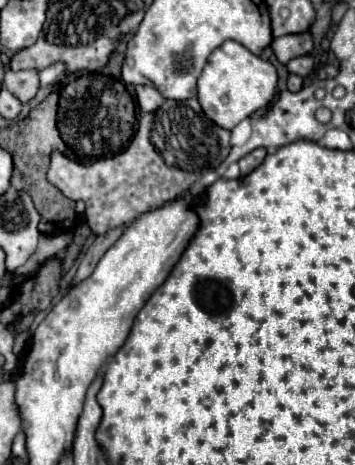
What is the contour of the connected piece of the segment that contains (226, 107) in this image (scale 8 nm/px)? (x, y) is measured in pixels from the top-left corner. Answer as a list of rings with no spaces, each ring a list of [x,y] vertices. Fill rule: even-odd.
[[[224,41],[212,51],[208,63],[198,79],[198,101],[204,113],[220,127],[234,129],[242,119],[268,107],[276,93],[278,73],[270,61],[250,53],[238,41]]]

